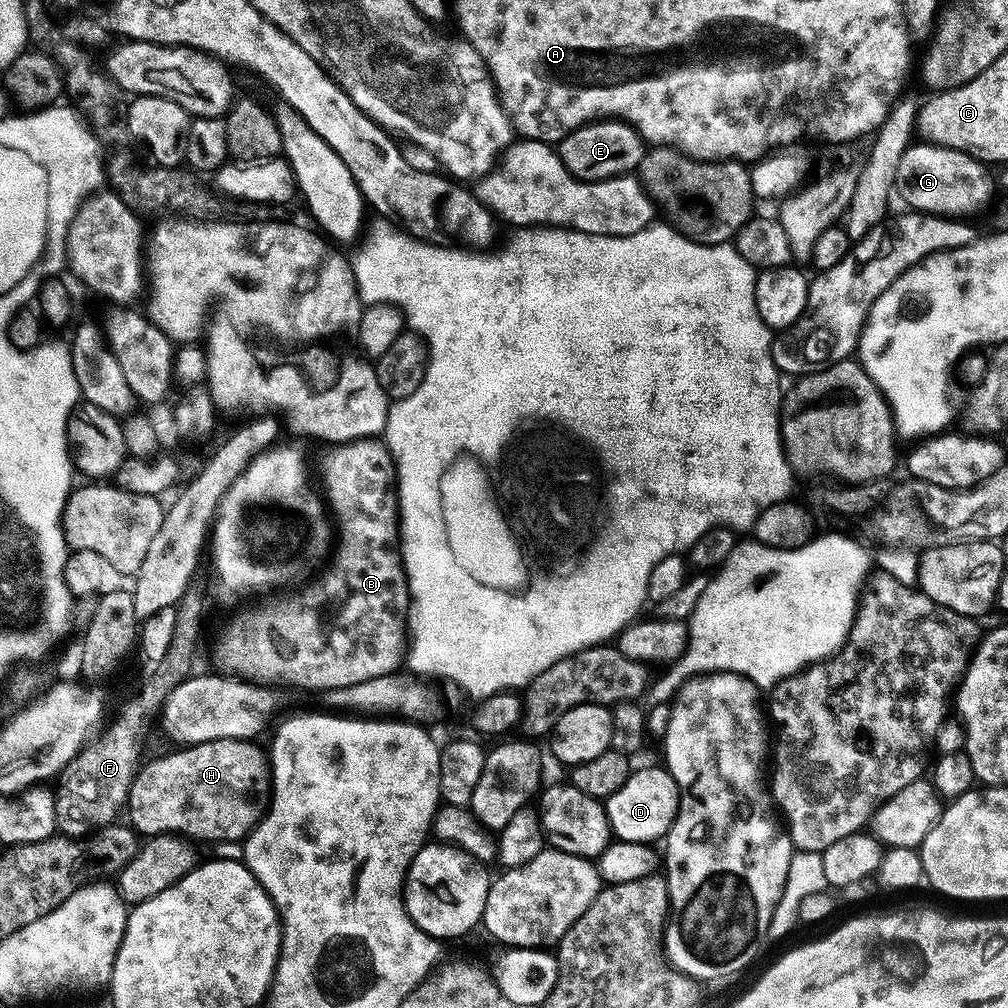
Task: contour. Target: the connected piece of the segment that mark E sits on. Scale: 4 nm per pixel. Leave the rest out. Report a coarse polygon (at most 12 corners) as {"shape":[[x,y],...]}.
{"shape":[[584,124],[560,140],[580,180],[639,169],[646,145],[628,124]]}

